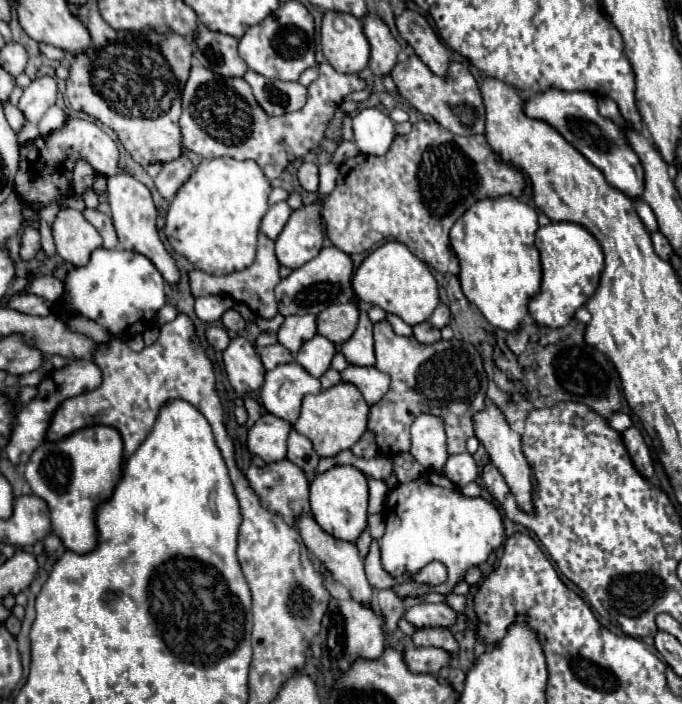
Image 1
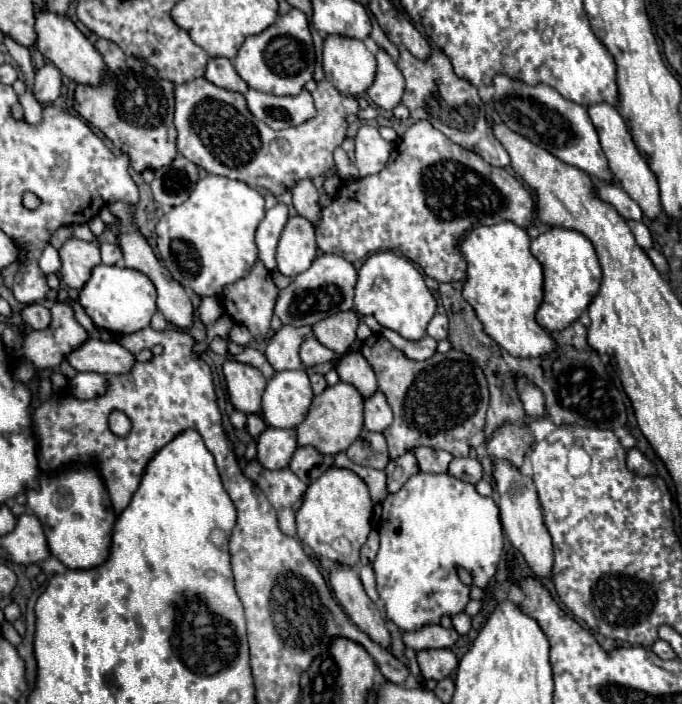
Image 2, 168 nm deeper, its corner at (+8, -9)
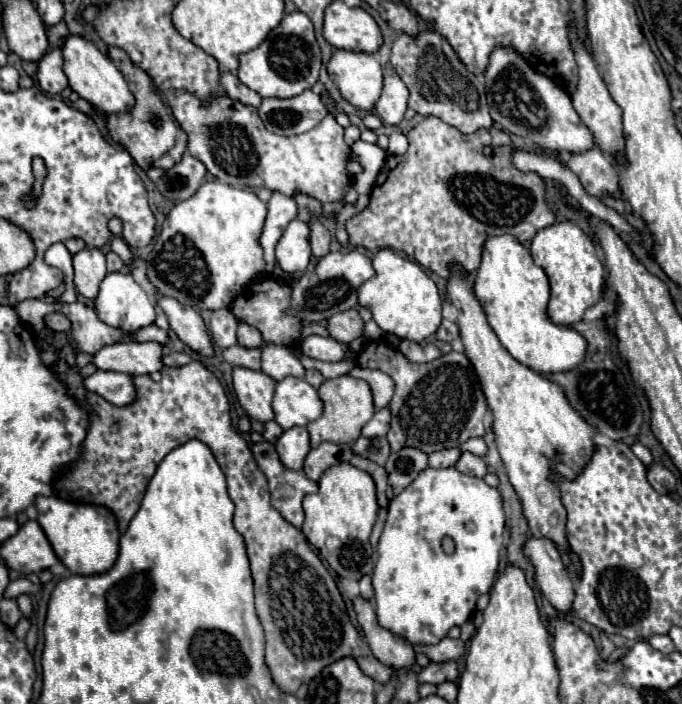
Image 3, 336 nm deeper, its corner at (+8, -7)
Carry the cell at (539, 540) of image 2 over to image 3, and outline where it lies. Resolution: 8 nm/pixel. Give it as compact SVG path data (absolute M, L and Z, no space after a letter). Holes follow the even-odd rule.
M530 537L524 547L528 559L536 567L536 581L542 589L542 595L558 613L574 613L574 579L568 573L558 547L550 539Z

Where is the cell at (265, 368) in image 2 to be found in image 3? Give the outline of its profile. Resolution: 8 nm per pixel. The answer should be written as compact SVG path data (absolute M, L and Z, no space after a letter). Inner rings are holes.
M232 345L228 349L224 349L224 359L232 365L232 367L244 367L244 369L260 369L260 349L246 349L240 345Z

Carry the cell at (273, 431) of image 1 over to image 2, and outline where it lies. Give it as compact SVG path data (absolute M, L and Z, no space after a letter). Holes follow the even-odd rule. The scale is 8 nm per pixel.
M266 427L256 439L256 461L266 469L284 469L296 447L296 429Z

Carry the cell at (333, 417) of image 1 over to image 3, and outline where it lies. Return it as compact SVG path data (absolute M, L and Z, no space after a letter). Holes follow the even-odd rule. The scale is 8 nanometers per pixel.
M342 375L336 379L328 379L320 385L318 389L320 399L324 401L324 413L320 419L308 423L308 433L310 433L310 443L312 447L318 447L324 441L330 443L354 443L360 437L360 429L368 423L368 419L374 415L374 405L372 405L372 393L368 383L362 379L356 379L352 375Z

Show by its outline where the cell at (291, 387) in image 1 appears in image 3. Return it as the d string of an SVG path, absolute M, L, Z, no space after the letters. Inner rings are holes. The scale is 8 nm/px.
M286 377L276 383L272 407L276 413L276 423L282 429L292 429L318 419L324 405L310 383L306 383L304 379Z

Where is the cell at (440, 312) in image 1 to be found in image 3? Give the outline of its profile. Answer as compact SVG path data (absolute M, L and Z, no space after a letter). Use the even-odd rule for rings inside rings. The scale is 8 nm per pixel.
M444 319L442 325L440 325L440 329L436 331L436 337L438 337L440 341L452 343L452 341L458 337L458 325L456 325L454 321L450 321L450 319Z

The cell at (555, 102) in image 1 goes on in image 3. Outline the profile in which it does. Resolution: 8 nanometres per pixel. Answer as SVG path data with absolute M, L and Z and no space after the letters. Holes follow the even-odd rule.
M494 47L484 77L490 117L506 131L558 153L580 153L594 145L592 133L576 115L570 95L556 87L546 75L536 73L516 49Z

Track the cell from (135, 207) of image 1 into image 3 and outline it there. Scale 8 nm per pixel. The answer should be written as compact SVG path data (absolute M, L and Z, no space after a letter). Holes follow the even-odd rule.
M158 297L156 303L166 313L170 321L170 329L180 337L184 345L188 345L192 351L196 351L202 357L214 357L212 339L196 309L182 305L172 297Z

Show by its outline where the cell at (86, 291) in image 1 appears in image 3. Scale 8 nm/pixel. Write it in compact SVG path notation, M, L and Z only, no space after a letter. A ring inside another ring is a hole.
M108 273L96 297L98 317L112 327L138 331L154 323L154 301L128 273Z

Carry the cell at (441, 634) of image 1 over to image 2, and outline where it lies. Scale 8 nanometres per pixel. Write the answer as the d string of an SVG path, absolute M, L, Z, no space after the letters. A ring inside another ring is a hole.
M422 649L416 651L416 659L424 679L446 679L458 667L458 659L450 649Z

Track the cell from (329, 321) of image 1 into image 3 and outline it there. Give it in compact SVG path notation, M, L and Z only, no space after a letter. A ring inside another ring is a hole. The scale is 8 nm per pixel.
M348 309L328 319L328 333L338 343L352 343L364 333L364 321L356 309Z

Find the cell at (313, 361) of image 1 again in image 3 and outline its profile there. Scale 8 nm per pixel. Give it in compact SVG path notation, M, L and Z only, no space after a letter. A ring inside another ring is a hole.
M310 335L302 341L302 353L320 359L320 361L342 361L344 359L344 345L330 339L330 337L320 337L320 335Z

